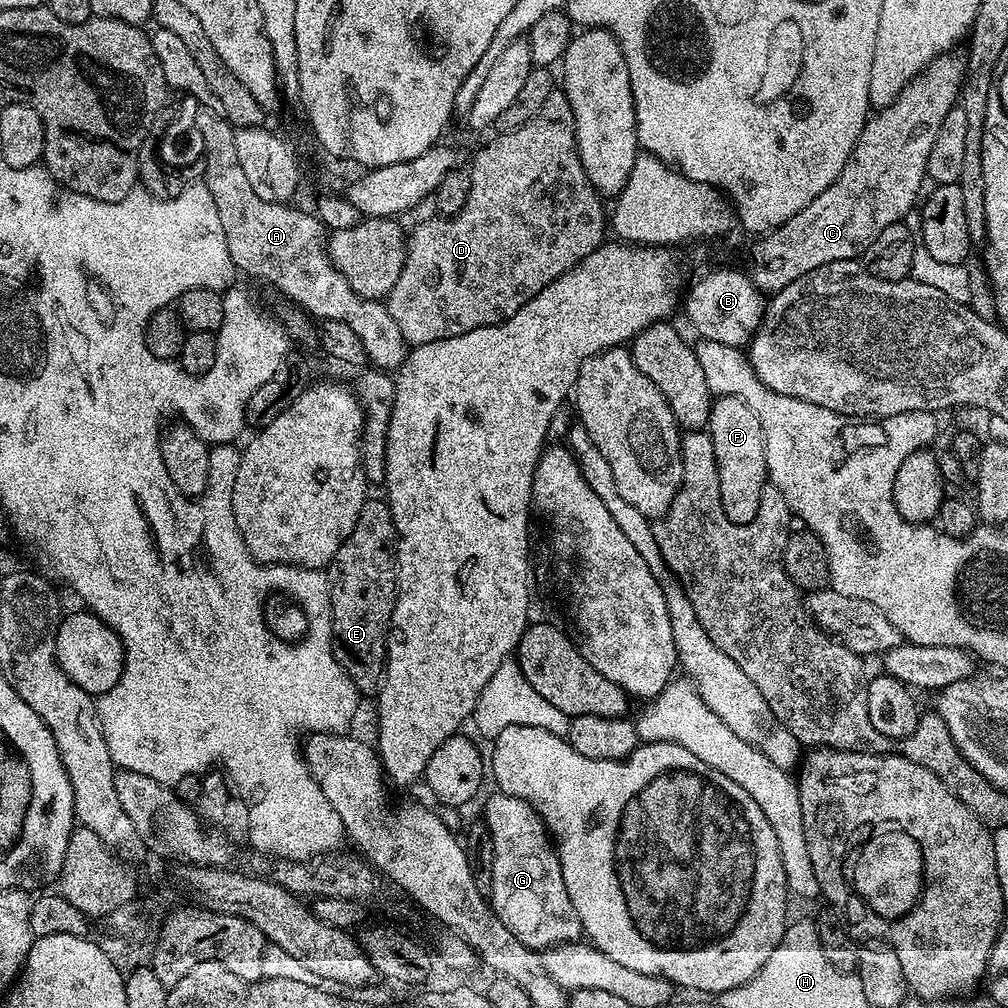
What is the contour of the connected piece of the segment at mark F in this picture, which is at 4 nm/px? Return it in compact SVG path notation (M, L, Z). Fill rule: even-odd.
M718 396L712 401L706 431L714 446L722 510L732 524L748 524L759 517L760 502L766 496L764 484L766 486L768 480L768 467L762 422L758 422L758 414L754 414L754 410L750 410L742 398Z

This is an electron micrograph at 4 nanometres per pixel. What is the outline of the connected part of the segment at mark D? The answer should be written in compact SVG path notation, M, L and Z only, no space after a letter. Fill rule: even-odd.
M554 90L550 94L550 98L546 98L546 102L542 102L542 110L538 114L534 114L534 118L530 118L530 122L511 130L501 131L496 135L500 136L494 137L489 144L482 145L472 160L470 198L466 198L466 206L462 206L460 213L451 218L424 220L413 232L411 229L410 235L407 237L402 274L398 278L398 282L394 282L394 290L390 290L390 294L386 297L386 303L390 318L394 318L394 322L398 322L398 330L402 330L402 338L410 346L438 342L442 338L454 338L458 334L466 334L470 330L494 326L503 320L508 320L514 314L518 314L518 310L522 310L522 306L526 306L526 302L530 302L530 298L534 298L543 288L550 286L550 282L554 282L559 276L566 274L571 268L575 268L582 262L582 258L586 258L586 254L590 254L595 248L605 243L605 201L590 182L590 178L582 166L582 158L578 154L576 145L574 110L564 91Z

